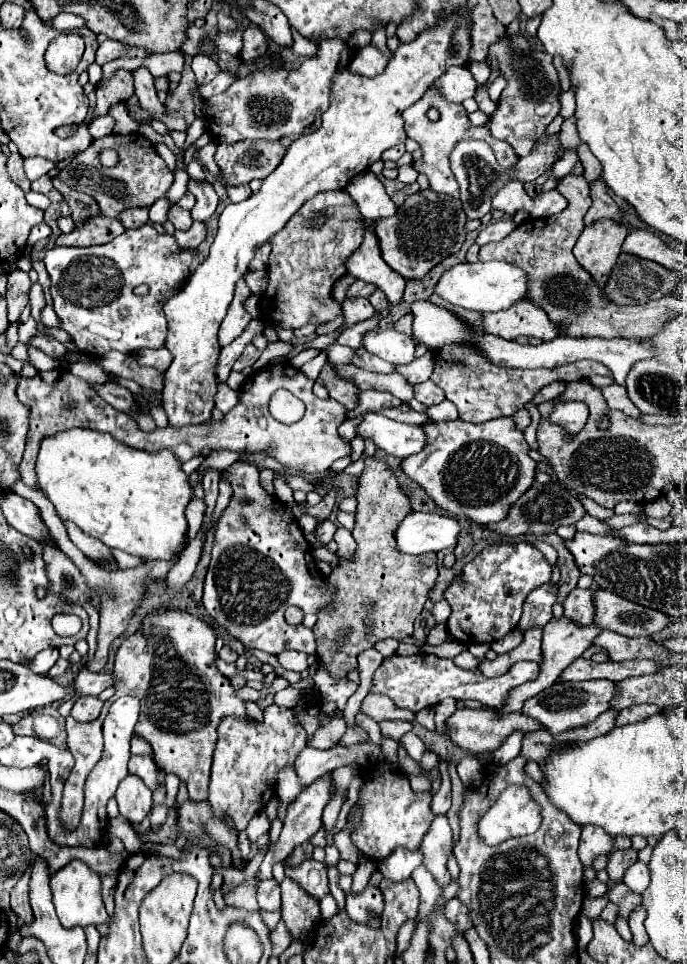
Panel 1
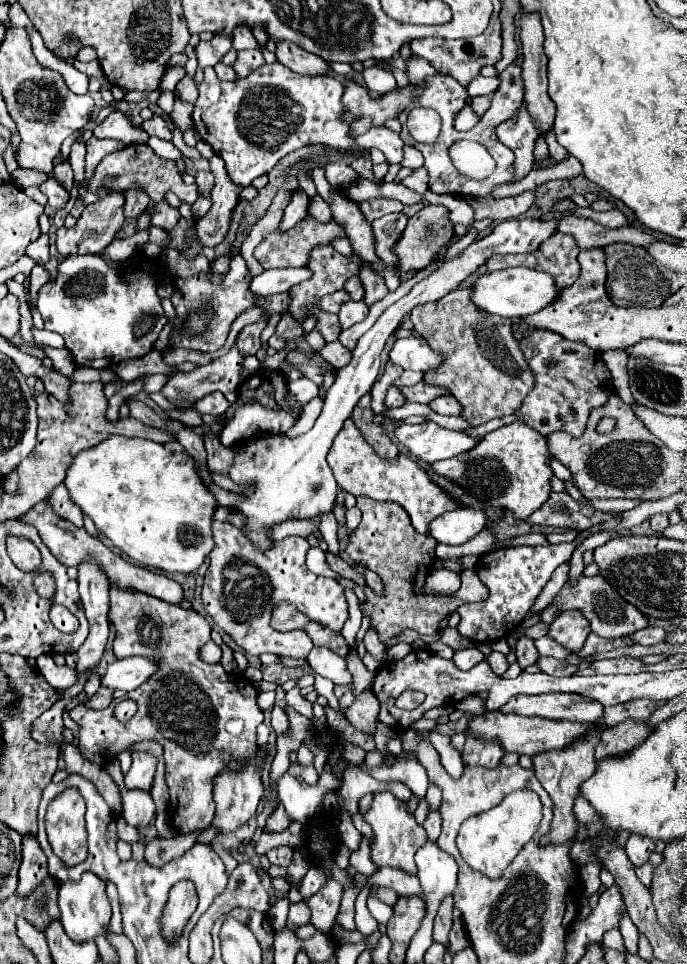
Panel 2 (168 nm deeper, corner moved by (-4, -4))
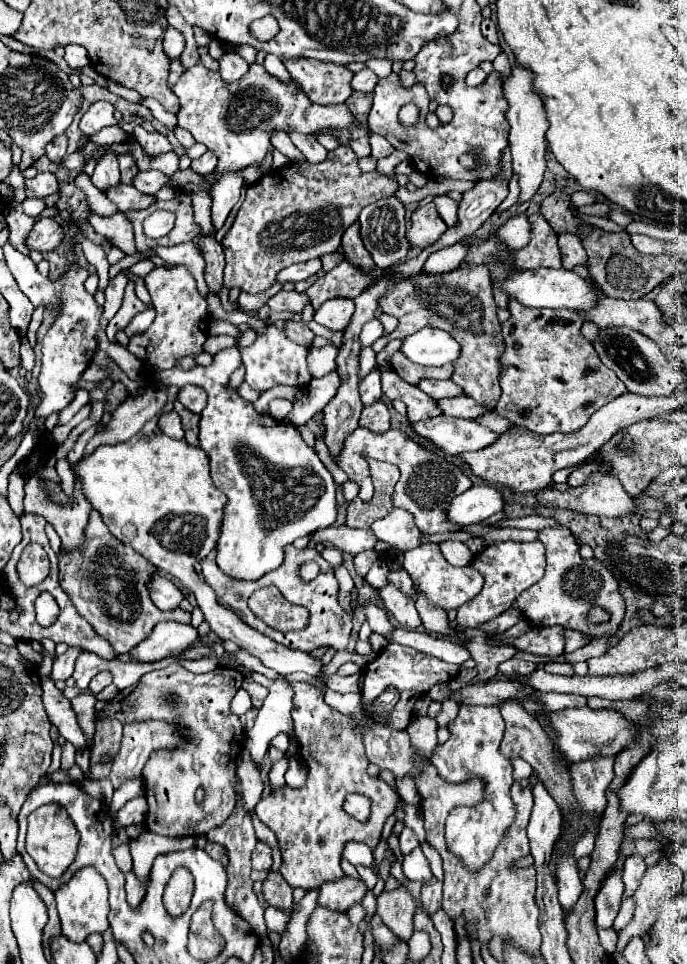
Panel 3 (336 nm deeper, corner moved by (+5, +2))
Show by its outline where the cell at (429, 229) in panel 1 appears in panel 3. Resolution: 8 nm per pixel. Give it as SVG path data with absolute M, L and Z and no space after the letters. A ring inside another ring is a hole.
M430 202L412 212L412 226L406 232L406 240L410 248L426 248L434 244L446 228L436 206Z

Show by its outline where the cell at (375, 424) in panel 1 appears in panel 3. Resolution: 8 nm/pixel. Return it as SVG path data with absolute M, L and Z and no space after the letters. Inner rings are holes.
M444 414L414 422L410 426L418 436L430 440L436 448L440 448L446 454L480 450L484 446L490 446L490 442L498 438L496 432L476 424L474 420L450 418Z

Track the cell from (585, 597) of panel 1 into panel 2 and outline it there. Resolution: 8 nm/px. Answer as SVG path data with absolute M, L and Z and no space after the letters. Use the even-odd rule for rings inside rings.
M571 610L563 612L555 618L555 622L549 626L547 636L551 636L557 644L563 644L563 648L571 652L579 652L587 640L587 634L591 632L587 620L581 616L581 612Z

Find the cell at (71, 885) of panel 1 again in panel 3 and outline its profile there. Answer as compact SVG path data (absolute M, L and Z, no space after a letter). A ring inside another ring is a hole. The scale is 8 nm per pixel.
M82 868L70 878L66 884L62 884L58 890L54 890L56 906L62 922L62 934L72 942L84 942L94 932L104 932L108 928L108 886L106 880L94 870L94 868Z

